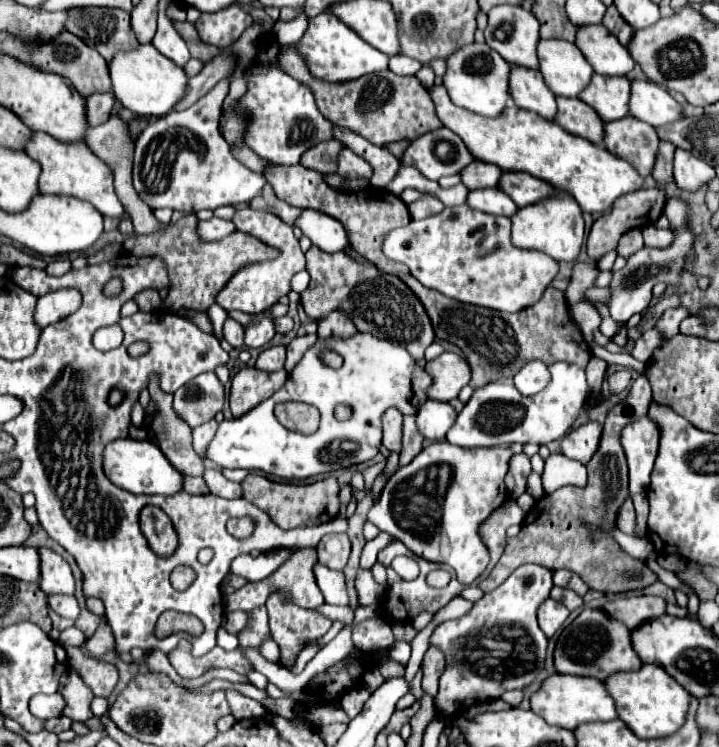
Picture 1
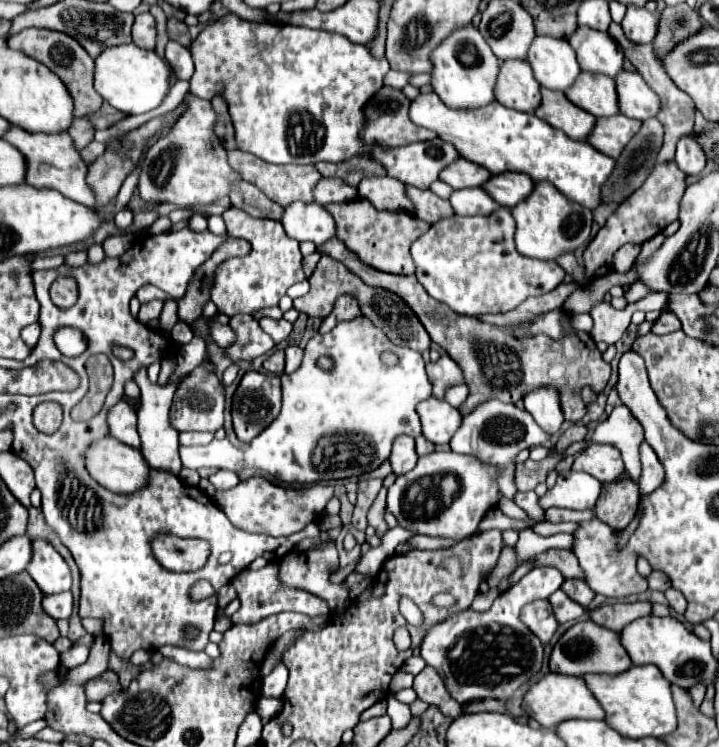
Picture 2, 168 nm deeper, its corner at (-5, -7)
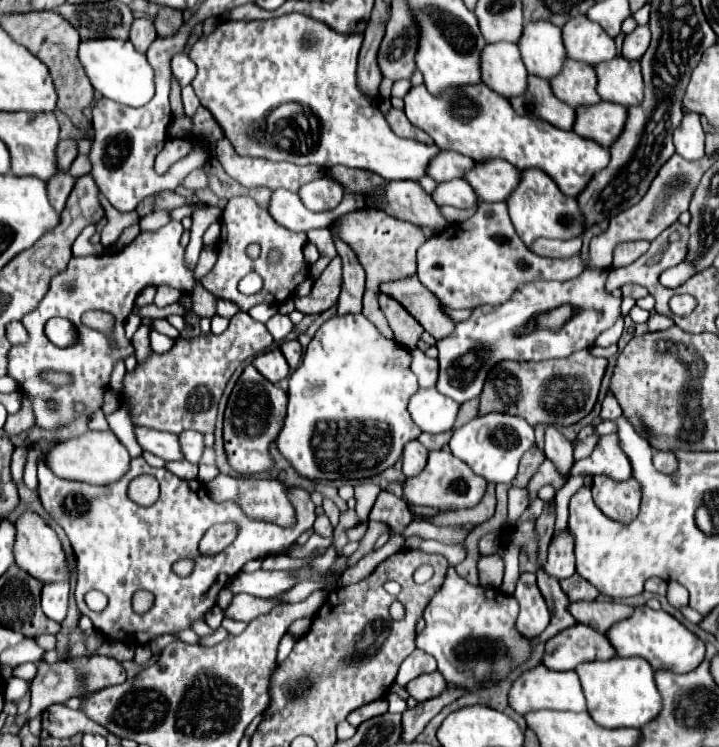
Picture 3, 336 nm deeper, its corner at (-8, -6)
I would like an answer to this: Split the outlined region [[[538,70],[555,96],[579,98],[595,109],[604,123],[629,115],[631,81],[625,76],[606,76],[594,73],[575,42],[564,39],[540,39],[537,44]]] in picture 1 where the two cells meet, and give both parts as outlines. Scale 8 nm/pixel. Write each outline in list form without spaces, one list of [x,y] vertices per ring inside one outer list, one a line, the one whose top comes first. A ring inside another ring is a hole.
[[[540,39],[537,56],[538,70],[555,96],[578,98],[594,75],[575,42]]]
[[[594,73],[589,86],[578,98],[595,109],[604,123],[629,115],[631,81],[625,76],[606,76]]]

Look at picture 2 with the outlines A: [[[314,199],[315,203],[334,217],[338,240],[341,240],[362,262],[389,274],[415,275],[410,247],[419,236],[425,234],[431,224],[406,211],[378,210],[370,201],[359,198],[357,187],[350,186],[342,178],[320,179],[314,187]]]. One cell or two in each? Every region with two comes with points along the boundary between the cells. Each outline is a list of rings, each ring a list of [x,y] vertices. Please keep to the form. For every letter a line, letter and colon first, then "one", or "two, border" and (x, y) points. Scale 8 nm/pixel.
A: two, border (358, 198), (327, 203), (323, 207)

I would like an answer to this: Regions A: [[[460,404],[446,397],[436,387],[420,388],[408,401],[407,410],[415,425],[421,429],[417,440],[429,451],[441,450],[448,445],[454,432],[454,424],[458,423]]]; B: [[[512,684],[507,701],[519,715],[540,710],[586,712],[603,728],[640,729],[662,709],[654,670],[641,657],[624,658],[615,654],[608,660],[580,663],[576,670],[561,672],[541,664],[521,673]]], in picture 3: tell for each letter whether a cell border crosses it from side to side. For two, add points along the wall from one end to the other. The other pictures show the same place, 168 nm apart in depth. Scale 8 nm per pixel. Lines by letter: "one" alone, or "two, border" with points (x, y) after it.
A: two, border (453, 429), (439, 433), (422, 432)
B: two, border (575, 670), (574, 672), (578, 677), (585, 699), (586, 711)

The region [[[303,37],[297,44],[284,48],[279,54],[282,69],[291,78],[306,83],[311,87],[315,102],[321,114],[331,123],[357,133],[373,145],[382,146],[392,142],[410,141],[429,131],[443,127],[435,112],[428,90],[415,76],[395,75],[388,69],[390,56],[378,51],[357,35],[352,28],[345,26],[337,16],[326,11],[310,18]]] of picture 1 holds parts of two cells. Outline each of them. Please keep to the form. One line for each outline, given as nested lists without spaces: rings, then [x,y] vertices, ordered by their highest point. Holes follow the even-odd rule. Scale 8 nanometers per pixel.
[[[324,11],[310,18],[308,23],[303,37],[292,46],[307,64],[313,78],[331,83],[345,83],[388,68],[390,56],[369,45],[334,14]]]
[[[293,46],[284,48],[280,52],[279,62],[291,78],[311,87],[317,107],[326,119],[339,127],[357,133],[373,145],[382,146],[403,140],[410,141],[443,127],[428,90],[415,76],[395,75],[387,68],[345,83],[326,82],[310,75],[307,64]]]

